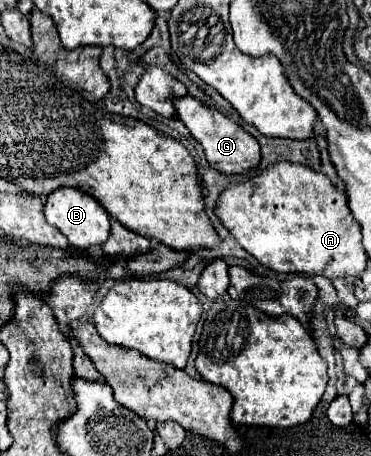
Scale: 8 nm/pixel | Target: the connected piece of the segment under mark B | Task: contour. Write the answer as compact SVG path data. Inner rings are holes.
M59 187L57 191L53 191L45 203L45 219L69 239L71 247L77 249L91 249L105 243L111 229L111 219L105 207L77 187Z

